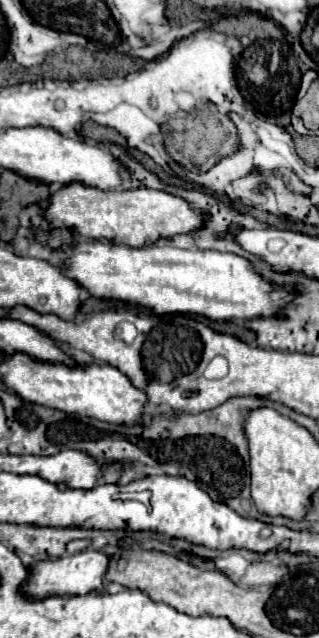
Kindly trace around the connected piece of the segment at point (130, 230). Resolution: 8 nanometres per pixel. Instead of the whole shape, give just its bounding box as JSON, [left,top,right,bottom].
[45,184,209,248]

